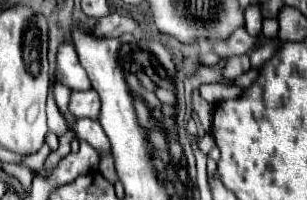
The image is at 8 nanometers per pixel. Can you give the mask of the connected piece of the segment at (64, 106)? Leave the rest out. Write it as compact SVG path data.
M58 80L52 84L52 88L54 88L54 96L56 96L56 104L58 104L58 108L68 116L68 120L74 120L74 116L70 116L70 112L68 112L70 90L68 90L64 84L58 84Z

